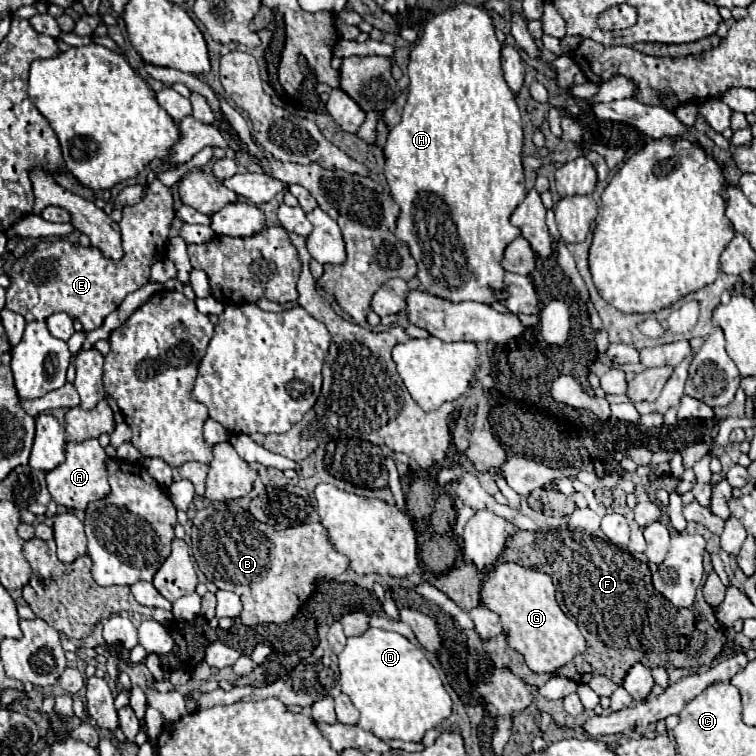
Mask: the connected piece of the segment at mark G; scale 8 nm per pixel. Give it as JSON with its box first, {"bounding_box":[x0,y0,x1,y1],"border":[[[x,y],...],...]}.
{"bounding_box":[482,563,586,673],"border":[[[500,563],[482,585],[482,605],[500,615],[510,647],[524,655],[526,665],[534,673],[554,673],[560,665],[572,661],[572,657],[586,649],[578,625],[558,607],[554,583],[546,573],[516,563]]]}

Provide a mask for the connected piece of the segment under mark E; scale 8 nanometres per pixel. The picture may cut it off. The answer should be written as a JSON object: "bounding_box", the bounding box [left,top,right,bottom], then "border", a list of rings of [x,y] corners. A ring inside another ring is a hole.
{"bounding_box":[6,179,174,333],"border":[[[156,179],[148,185],[144,199],[124,207],[122,215],[120,231],[124,261],[108,261],[98,249],[70,245],[66,239],[54,243],[42,241],[30,251],[34,265],[18,265],[18,261],[12,265],[12,285],[6,289],[6,309],[20,313],[26,321],[44,321],[54,313],[68,313],[82,323],[84,333],[102,327],[104,319],[118,309],[126,295],[148,283],[150,267],[164,259],[168,231],[174,219],[172,191]]]}

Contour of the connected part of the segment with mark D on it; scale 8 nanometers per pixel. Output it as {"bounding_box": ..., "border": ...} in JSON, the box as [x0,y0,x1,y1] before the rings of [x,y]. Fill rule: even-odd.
{"bounding_box":[338,627,452,741],"border":[[[370,627],[362,635],[348,637],[344,651],[338,655],[338,667],[340,667],[342,693],[346,693],[354,703],[354,707],[360,711],[358,725],[380,739],[422,741],[426,731],[440,725],[452,713],[452,701],[440,681],[438,671],[426,659],[424,651],[400,633]]]}

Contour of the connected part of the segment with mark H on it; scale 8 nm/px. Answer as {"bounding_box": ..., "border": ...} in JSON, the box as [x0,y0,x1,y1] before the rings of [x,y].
{"bounding_box":[384,3,526,303],"border":[[[458,3],[448,7],[444,13],[434,15],[422,31],[422,37],[416,41],[414,49],[410,51],[410,63],[408,63],[408,77],[410,77],[410,89],[408,89],[408,99],[402,111],[402,121],[392,127],[388,141],[384,145],[384,155],[386,155],[386,167],[384,175],[390,185],[394,201],[400,205],[400,217],[398,217],[398,227],[396,227],[396,237],[406,241],[410,245],[410,253],[418,263],[418,279],[426,287],[426,291],[450,299],[450,301],[480,301],[480,303],[490,303],[502,299],[502,295],[496,295],[490,291],[490,287],[502,289],[502,277],[504,269],[500,267],[502,253],[508,243],[512,243],[518,235],[520,229],[516,229],[510,223],[512,211],[522,203],[526,197],[524,193],[524,171],[522,171],[522,121],[520,121],[520,111],[514,101],[514,93],[504,81],[502,75],[502,63],[500,63],[500,41],[496,39],[496,27],[494,27],[494,17],[490,11],[484,11],[480,7],[468,5],[468,3]]]}

